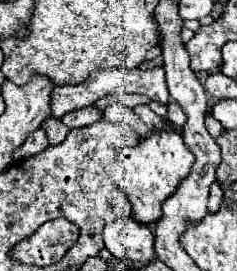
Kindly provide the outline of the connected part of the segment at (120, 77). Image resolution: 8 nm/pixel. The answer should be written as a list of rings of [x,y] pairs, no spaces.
[[[156,67],[156,69],[150,69],[150,71],[142,71],[142,69],[102,69],[102,71],[90,73],[90,77],[84,83],[54,87],[52,93],[50,93],[52,117],[60,119],[62,115],[66,115],[74,109],[94,105],[102,97],[108,97],[108,95],[116,97],[116,95],[126,95],[126,93],[142,93],[142,95],[148,95],[152,101],[168,105],[170,95],[168,95],[166,79],[164,79],[164,69],[162,67]]]

